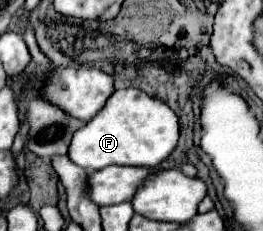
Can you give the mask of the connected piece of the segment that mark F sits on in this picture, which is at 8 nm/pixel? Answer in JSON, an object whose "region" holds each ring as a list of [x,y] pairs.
{"region":[[[128,87],[114,91],[104,109],[74,133],[68,155],[86,171],[108,165],[156,167],[176,149],[178,133],[178,117],[164,101],[148,97],[136,87]]]}

